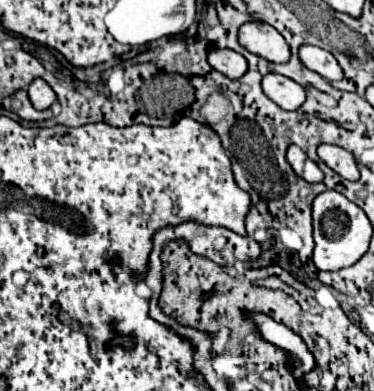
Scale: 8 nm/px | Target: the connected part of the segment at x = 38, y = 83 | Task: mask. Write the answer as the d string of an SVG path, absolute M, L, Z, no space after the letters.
M35 78L29 84L29 100L33 102L33 106L37 110L47 110L47 108L51 108L55 104L57 96L55 96L53 88L43 78Z

